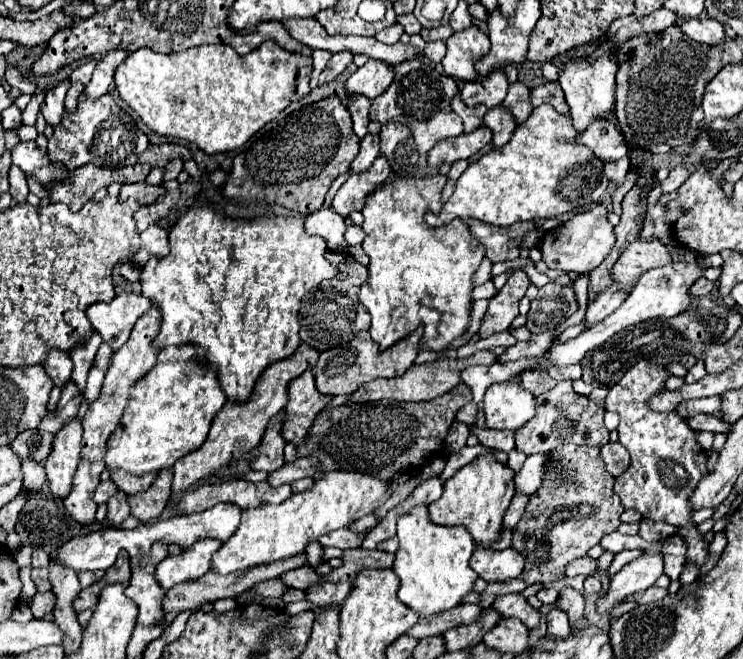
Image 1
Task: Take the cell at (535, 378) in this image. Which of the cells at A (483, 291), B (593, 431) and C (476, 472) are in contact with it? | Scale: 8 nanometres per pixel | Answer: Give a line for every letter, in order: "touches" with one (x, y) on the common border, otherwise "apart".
A: apart
B: touches (547, 390)
C: apart

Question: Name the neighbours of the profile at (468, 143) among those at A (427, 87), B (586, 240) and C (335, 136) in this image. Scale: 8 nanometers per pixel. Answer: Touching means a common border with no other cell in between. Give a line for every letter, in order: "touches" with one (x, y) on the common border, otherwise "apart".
A: touches (444, 138)
B: apart
C: apart

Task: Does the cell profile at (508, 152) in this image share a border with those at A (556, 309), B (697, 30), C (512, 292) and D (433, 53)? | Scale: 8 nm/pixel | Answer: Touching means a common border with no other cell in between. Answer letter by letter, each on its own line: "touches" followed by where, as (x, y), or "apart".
A: apart
B: apart
C: apart
D: apart

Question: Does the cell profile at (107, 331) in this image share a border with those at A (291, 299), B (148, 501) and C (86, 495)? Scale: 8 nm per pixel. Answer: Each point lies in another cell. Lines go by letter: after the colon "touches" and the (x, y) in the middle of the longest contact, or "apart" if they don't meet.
A: touches (148, 298)
B: apart
C: touches (132, 328)

